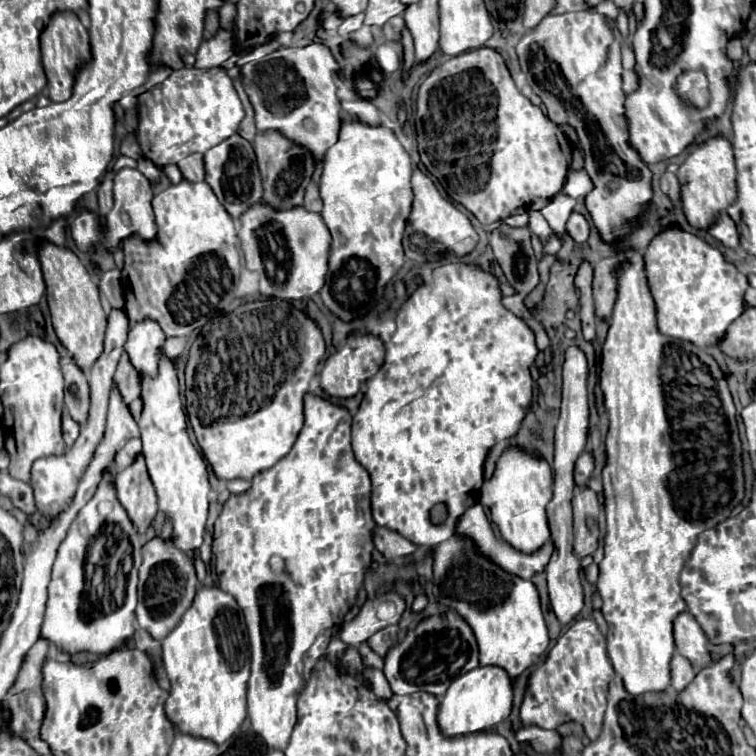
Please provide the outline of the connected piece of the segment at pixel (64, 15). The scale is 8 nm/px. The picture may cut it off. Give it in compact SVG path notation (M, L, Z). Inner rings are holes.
M60 11L54 13L48 27L40 35L40 47L42 47L42 65L44 73L48 77L48 91L50 91L50 101L68 101L72 97L74 89L74 79L82 63L88 63L92 57L90 53L90 39L88 31L76 17L76 13L70 11Z

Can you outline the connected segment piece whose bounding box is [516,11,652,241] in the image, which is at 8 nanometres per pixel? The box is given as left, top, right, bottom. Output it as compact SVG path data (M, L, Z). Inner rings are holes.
M576 11L562 15L546 15L534 29L526 31L526 35L516 45L516 55L526 73L528 85L542 99L548 109L548 117L554 123L562 123L562 111L566 111L566 121L578 131L580 147L584 151L584 169L594 179L594 191L586 195L586 207L592 215L594 225L602 233L604 241L612 241L632 231L632 219L636 219L644 203L652 197L650 169L630 151L630 143L626 143L626 117L622 115L624 93L622 93L622 63L620 63L620 33L616 25L596 13L596 11Z

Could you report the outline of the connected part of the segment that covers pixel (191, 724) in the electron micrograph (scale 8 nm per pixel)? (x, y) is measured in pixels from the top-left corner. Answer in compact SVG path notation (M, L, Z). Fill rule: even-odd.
M220 587L198 589L192 607L182 615L178 627L162 641L162 659L172 685L164 711L176 731L208 739L216 745L228 741L246 719L246 683L250 677L250 639L244 615L234 597L224 593Z

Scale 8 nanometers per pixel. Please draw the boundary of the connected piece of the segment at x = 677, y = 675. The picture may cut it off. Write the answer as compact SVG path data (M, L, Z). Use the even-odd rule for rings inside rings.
M676 653L672 659L672 687L676 691L684 691L692 683L694 677L696 677L696 671L690 665L690 661Z

